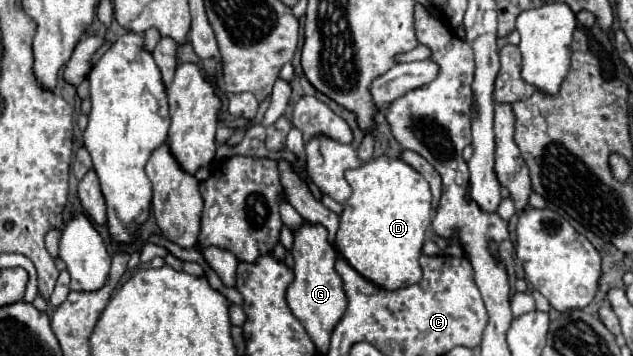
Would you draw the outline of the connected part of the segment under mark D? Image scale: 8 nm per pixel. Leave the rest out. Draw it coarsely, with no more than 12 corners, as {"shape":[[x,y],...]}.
{"shape":[[387,155],[349,169],[339,255],[383,289],[419,283],[429,183]]}

